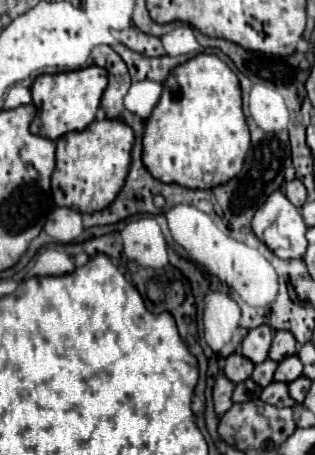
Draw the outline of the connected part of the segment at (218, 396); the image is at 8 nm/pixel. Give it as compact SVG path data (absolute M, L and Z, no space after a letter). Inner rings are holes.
M219 376L215 380L215 386L213 386L213 406L215 406L215 414L217 416L223 416L231 406L231 392L233 392L233 386L225 376Z

